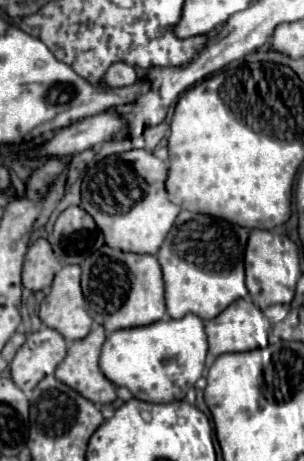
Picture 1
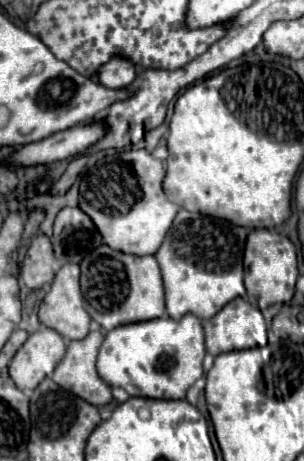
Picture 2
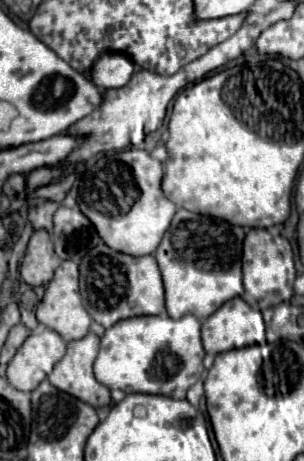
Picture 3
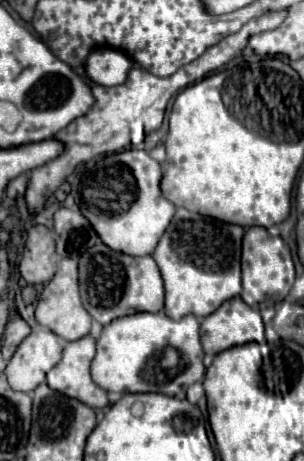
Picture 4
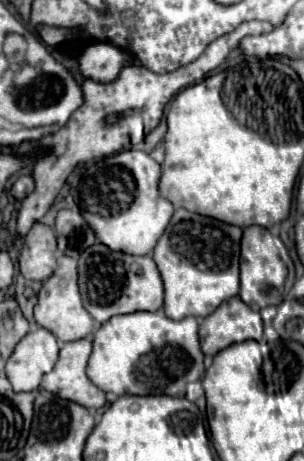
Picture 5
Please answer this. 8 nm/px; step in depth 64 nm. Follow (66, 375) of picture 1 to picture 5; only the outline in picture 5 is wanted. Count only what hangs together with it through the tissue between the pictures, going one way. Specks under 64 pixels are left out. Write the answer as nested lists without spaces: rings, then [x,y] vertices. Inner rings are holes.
[[[90,338],[66,342],[60,350],[56,366],[44,376],[42,388],[58,394],[60,398],[78,402],[86,408],[102,408],[106,404],[106,394],[98,386],[94,386],[86,374],[90,354]]]

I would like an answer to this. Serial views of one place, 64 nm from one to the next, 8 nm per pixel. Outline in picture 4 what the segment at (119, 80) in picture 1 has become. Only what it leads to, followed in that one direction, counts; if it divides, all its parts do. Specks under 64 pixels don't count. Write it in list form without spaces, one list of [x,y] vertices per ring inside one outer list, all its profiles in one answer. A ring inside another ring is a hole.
[[[98,48],[86,60],[86,74],[94,84],[100,86],[124,84],[130,70],[132,70],[130,56],[112,48]]]

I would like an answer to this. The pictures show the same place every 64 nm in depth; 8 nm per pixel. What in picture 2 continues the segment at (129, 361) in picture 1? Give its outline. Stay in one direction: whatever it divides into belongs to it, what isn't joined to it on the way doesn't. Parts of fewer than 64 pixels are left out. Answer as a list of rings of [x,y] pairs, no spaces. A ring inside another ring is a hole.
[[[188,314],[180,320],[168,316],[126,324],[110,330],[100,346],[98,374],[110,386],[124,388],[130,396],[152,400],[178,400],[204,374],[202,360],[206,354],[204,330],[200,318]]]

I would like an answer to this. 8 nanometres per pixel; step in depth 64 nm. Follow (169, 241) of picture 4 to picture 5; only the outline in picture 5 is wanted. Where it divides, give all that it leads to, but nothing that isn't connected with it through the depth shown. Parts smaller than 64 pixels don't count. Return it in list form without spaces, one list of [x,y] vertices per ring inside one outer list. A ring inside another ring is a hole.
[[[178,208],[154,248],[154,262],[164,280],[164,314],[172,320],[208,316],[224,300],[240,292],[240,238],[242,228]]]

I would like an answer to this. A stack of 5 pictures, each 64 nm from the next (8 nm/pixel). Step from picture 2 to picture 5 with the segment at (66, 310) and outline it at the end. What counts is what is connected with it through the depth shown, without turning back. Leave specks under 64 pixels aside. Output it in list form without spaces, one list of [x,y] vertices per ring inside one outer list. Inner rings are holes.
[[[68,256],[58,258],[56,272],[42,284],[42,290],[38,294],[38,304],[34,308],[34,318],[42,328],[50,330],[62,342],[80,340],[80,338],[86,338],[92,332],[94,320],[92,320],[92,316],[88,316],[88,312],[86,312],[86,308],[82,306],[82,300],[80,300],[78,264],[76,264],[74,258],[68,258]]]

